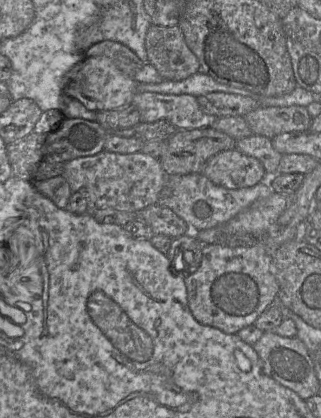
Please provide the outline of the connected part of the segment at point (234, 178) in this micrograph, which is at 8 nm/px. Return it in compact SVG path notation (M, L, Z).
M235 148L220 152L208 160L202 174L227 189L252 187L267 178L264 166L258 159Z

